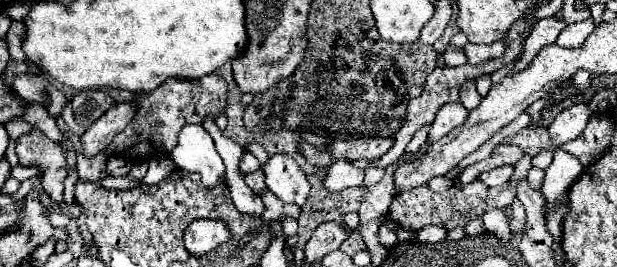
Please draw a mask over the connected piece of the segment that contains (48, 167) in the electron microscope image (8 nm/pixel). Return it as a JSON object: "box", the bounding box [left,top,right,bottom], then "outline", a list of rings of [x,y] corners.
{"box":[16,129,80,219],"outline":[[[34,129],[30,135],[20,137],[16,143],[16,153],[22,165],[34,165],[44,171],[42,187],[48,197],[62,207],[62,213],[72,219],[80,217],[80,207],[76,203],[64,203],[64,179],[66,179],[66,157],[60,151],[60,145],[42,135],[42,131]]]}

